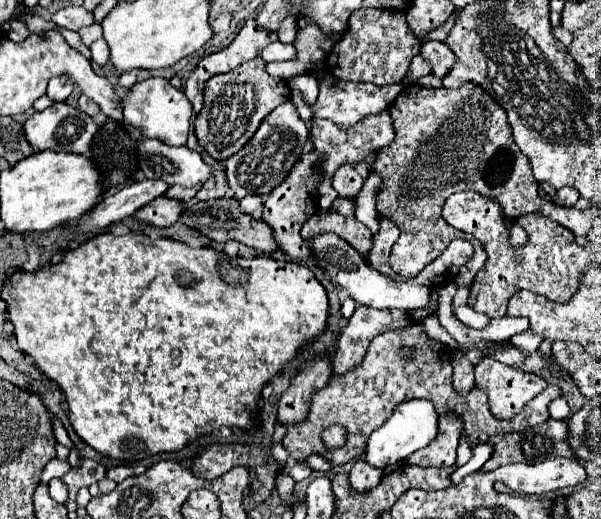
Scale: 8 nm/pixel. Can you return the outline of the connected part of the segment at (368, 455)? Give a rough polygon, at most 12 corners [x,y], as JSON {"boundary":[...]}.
{"boundary":[[425,399],[401,403],[371,433],[363,459],[397,465],[437,435]]}

